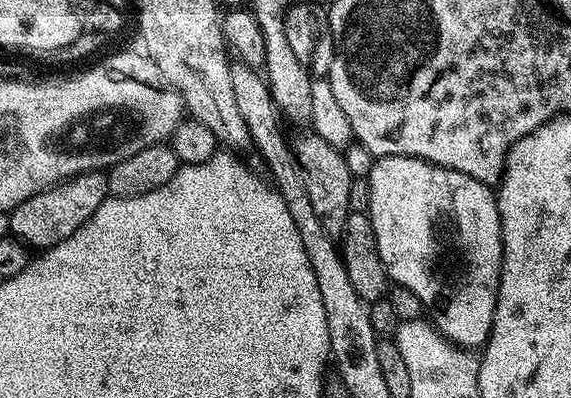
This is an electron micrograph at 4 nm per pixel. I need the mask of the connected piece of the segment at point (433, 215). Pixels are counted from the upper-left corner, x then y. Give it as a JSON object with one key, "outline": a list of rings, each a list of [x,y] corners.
{"outline":[[[386,155],[377,158],[372,164],[367,179],[369,181],[370,203],[366,212],[376,230],[378,241],[378,253],[382,257],[384,267],[388,271],[388,278],[395,286],[408,287],[418,301],[424,303],[425,308],[433,307],[430,322],[433,327],[449,343],[463,349],[480,349],[488,341],[488,335],[492,331],[494,321],[494,309],[498,297],[498,285],[500,284],[500,270],[502,269],[502,257],[504,246],[502,245],[502,229],[500,228],[500,214],[493,188],[487,187],[482,181],[474,181],[474,177],[466,177],[466,173],[456,173],[445,167],[436,167],[425,159],[411,159],[410,157],[398,157],[397,155]]]}

